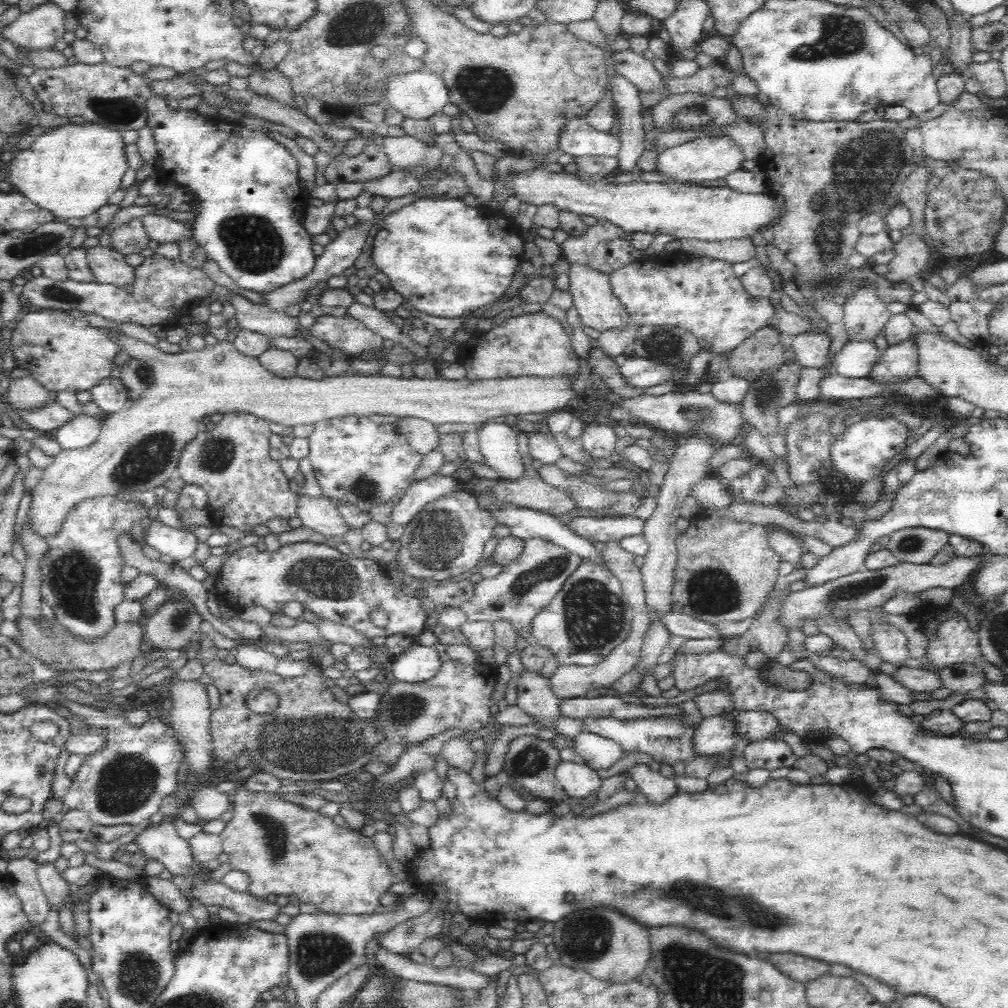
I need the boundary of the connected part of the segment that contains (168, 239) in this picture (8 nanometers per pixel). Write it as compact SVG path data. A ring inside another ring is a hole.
M150 213L141 219L150 240L156 240L160 245L193 238L193 229L190 226L170 217Z

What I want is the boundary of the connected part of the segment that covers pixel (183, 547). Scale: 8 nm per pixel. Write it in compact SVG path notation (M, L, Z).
M155 516L146 520L149 529L145 535L145 541L148 546L158 550L160 554L170 556L176 564L184 558L195 558L196 546L199 540L195 537L195 533L184 528L175 528L162 524L157 521Z

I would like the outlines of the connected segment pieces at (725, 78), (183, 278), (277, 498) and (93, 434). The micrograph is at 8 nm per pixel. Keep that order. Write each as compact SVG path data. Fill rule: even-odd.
M713 64L699 68L688 78L664 77L663 86L667 94L702 93L710 94L716 86L727 88L731 84L732 71Z
M157 253L145 258L141 266L135 268L132 292L123 287L94 282L74 282L69 278L52 280L43 274L26 281L18 289L24 298L36 308L50 308L62 311L80 310L87 314L98 314L106 320L123 323L132 322L151 329L161 323L178 325L180 318L190 317L190 307L184 303L194 298L206 298L213 291L215 283L201 270L183 264L180 260L168 259Z
M226 413L211 431L201 427L192 442L180 454L177 469L186 485L200 485L206 491L208 508L214 525L232 527L252 534L256 525L266 525L273 518L286 519L297 516L299 494L288 487L289 478L282 472L280 461L270 457L270 422L248 413Z
M82 411L73 413L71 420L57 430L55 440L64 450L86 448L96 440L101 426L99 417Z

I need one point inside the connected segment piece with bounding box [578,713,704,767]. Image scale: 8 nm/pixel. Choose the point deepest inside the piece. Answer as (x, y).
(669, 739)

